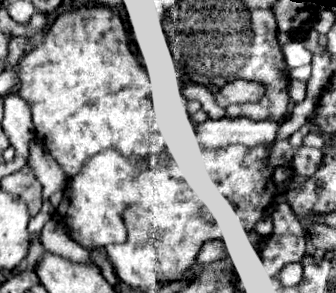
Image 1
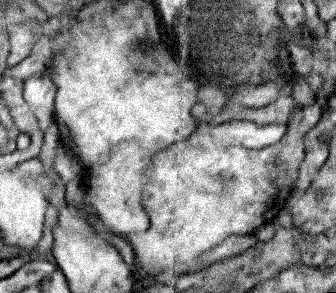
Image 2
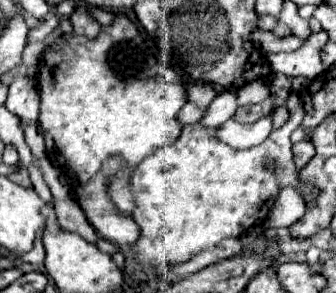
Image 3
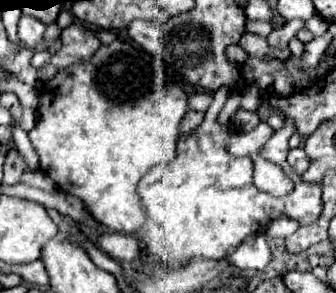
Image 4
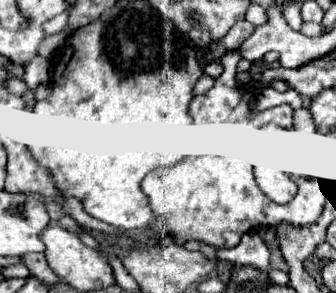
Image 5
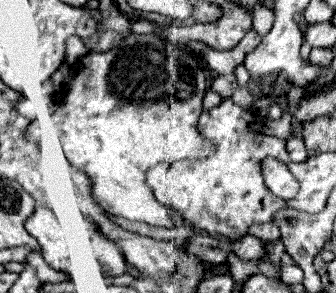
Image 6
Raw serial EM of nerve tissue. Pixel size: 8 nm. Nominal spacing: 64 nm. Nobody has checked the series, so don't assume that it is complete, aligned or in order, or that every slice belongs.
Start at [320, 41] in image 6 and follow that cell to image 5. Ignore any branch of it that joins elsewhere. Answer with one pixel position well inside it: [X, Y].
[311, 12]

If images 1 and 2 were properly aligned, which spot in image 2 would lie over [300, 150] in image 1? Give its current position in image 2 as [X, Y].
[305, 155]

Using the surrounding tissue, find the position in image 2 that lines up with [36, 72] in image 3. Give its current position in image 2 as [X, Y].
[54, 61]

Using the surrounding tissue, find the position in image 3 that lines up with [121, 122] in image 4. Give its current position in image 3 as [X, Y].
[125, 106]

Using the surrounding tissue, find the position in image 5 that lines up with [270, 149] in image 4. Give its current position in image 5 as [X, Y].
[276, 116]

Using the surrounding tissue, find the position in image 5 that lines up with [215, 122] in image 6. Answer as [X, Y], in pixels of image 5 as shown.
[215, 98]

